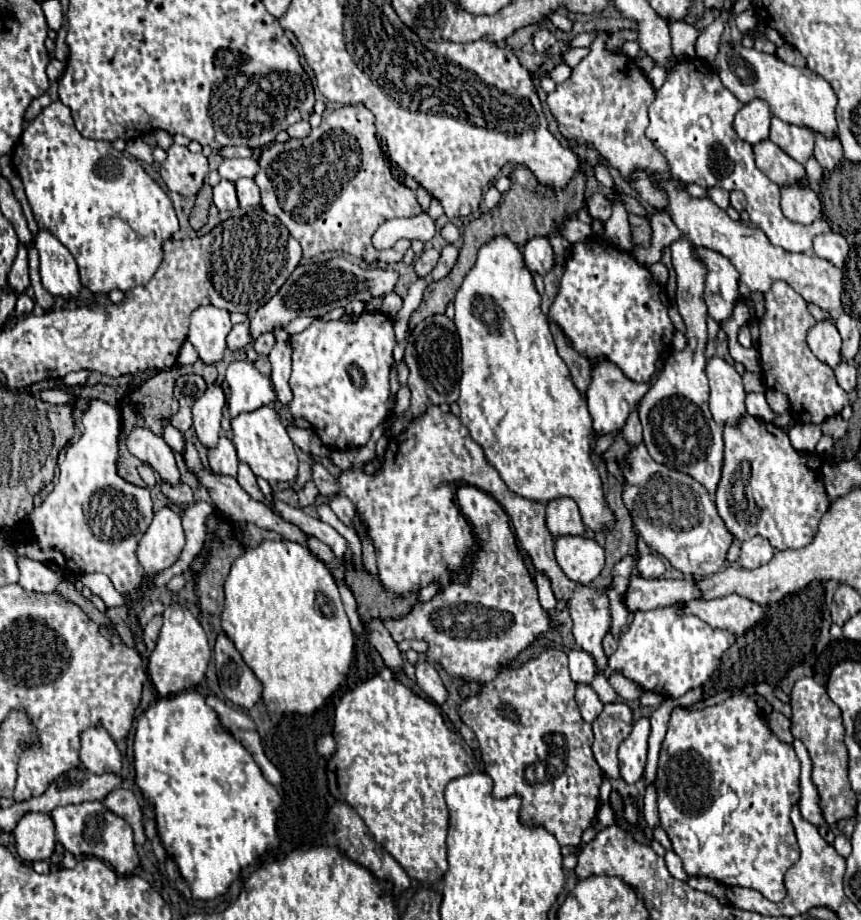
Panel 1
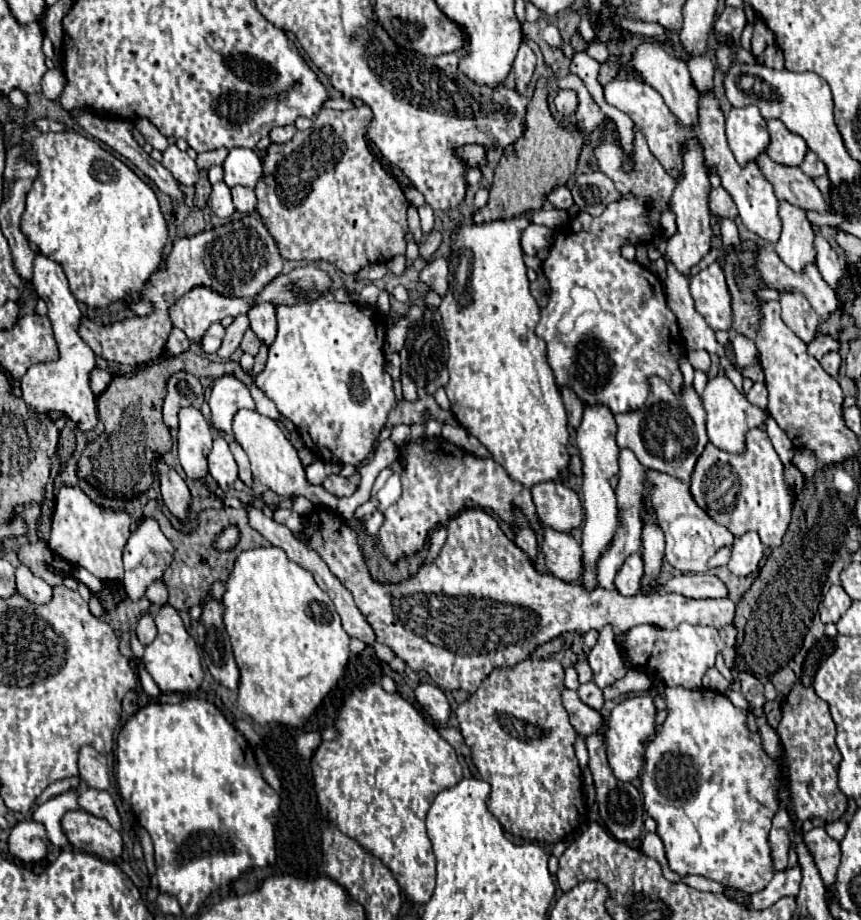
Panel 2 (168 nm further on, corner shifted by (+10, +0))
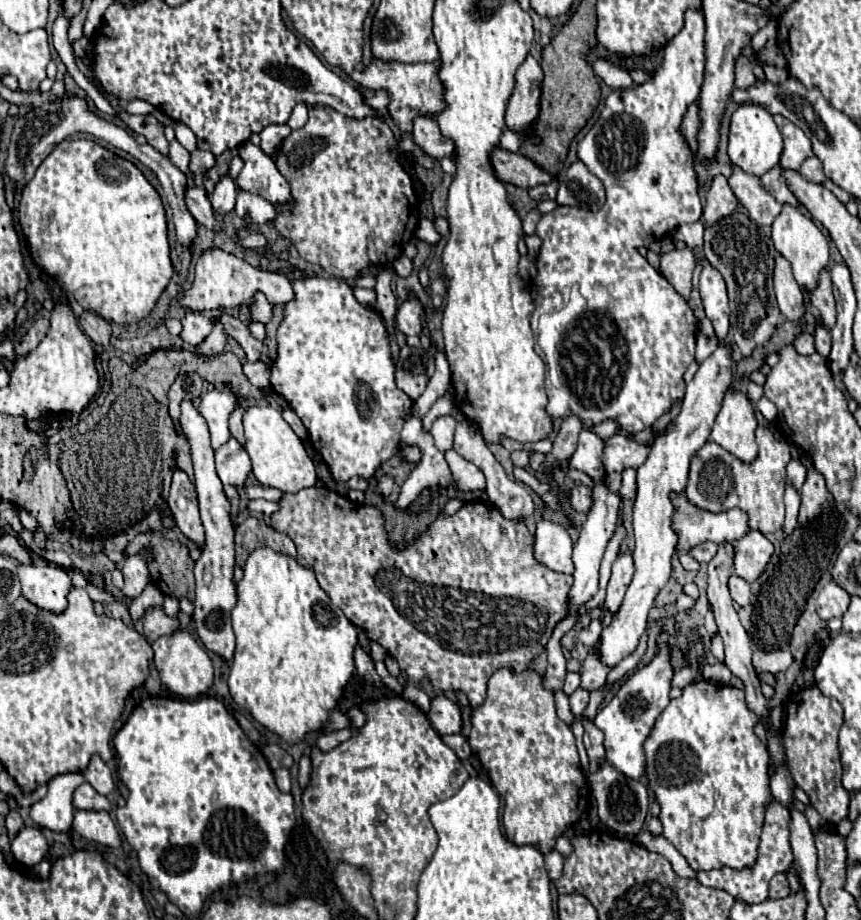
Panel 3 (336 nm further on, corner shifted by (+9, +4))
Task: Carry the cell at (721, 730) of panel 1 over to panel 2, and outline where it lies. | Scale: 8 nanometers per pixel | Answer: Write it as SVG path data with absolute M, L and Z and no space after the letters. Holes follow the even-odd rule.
M653 685L651 691L655 691L657 695L661 695L665 699L667 717L665 717L661 733L657 735L657 739L645 751L645 773L641 775L641 791L643 791L643 803L645 803L647 815L657 821L657 835L665 845L669 869L679 873L681 877L701 875L701 877L719 881L725 887L745 891L749 895L763 891L767 887L769 879L773 879L773 873L775 873L771 847L769 847L769 827L771 827L773 815L779 811L779 807L777 807L777 759L769 759L767 751L761 747L761 735L749 731L747 711L735 707L723 693L709 691L709 689L689 691L689 689L683 689L683 687L657 687L657 685Z

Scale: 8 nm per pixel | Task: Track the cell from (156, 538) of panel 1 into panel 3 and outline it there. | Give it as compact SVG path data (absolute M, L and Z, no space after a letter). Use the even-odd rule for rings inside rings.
M144 549L140 555L126 557L126 561L124 561L124 567L122 567L122 573L124 573L122 593L128 599L136 599L144 591L144 587L150 583L150 573L148 573L148 565L146 565L148 557L150 557L150 551Z

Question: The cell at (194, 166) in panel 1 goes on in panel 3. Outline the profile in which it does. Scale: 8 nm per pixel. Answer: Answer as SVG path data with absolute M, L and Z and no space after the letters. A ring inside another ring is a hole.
M174 139L172 143L170 143L170 161L182 171L182 173L186 173L188 171L188 163L190 163L190 153Z

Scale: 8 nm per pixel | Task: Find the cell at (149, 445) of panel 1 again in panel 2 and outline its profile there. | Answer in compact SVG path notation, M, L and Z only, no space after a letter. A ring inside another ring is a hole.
M165 461L157 463L157 475L159 475L161 495L163 495L163 501L165 501L167 509L175 517L185 521L187 513L189 513L189 503L191 503L191 495L189 495L189 489L187 489L185 481Z

